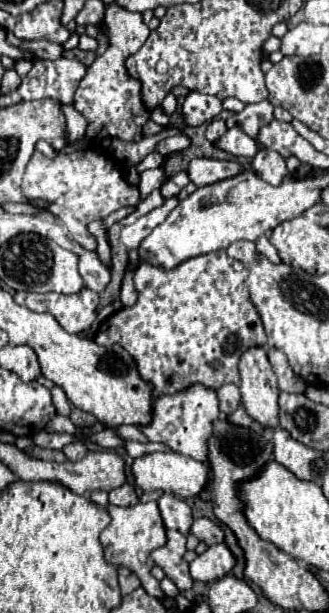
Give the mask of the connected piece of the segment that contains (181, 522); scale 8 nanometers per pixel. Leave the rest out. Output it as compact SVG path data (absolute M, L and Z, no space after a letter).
M163 493L157 503L159 503L159 511L161 511L161 519L163 519L165 527L177 529L183 535L189 535L189 529L193 523L191 507L183 499L179 499L171 493Z

